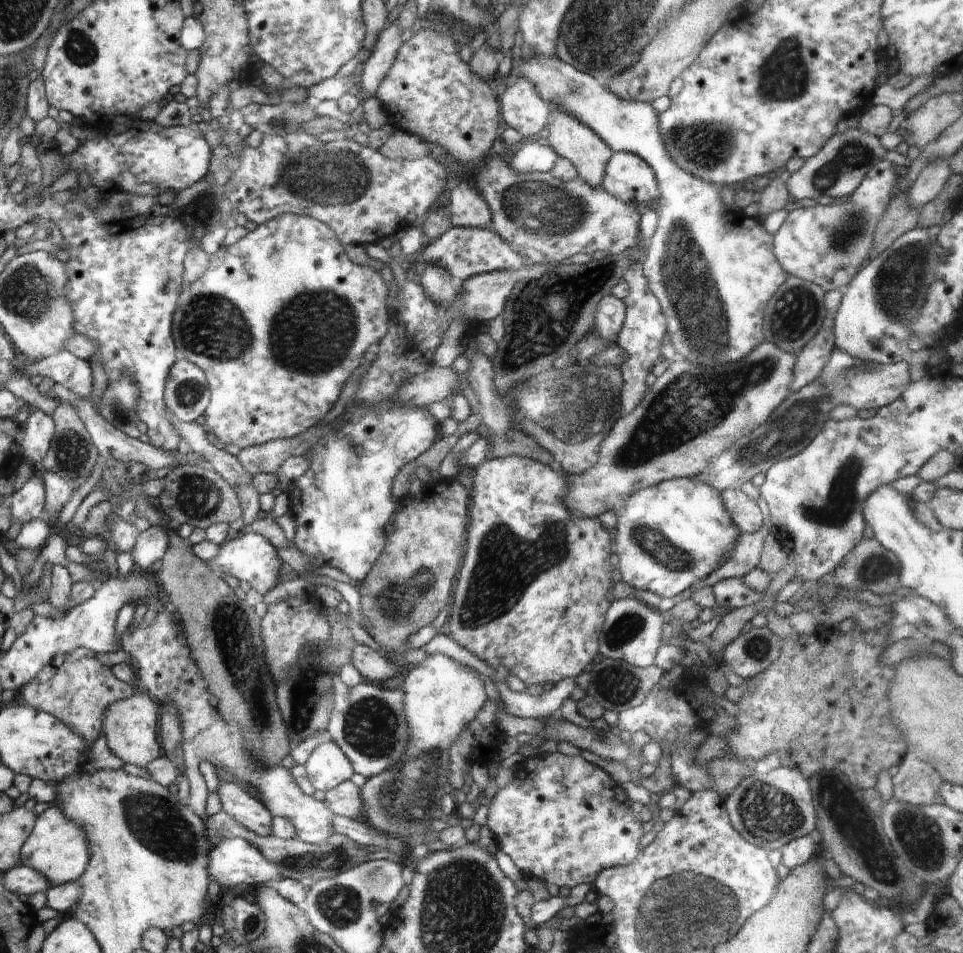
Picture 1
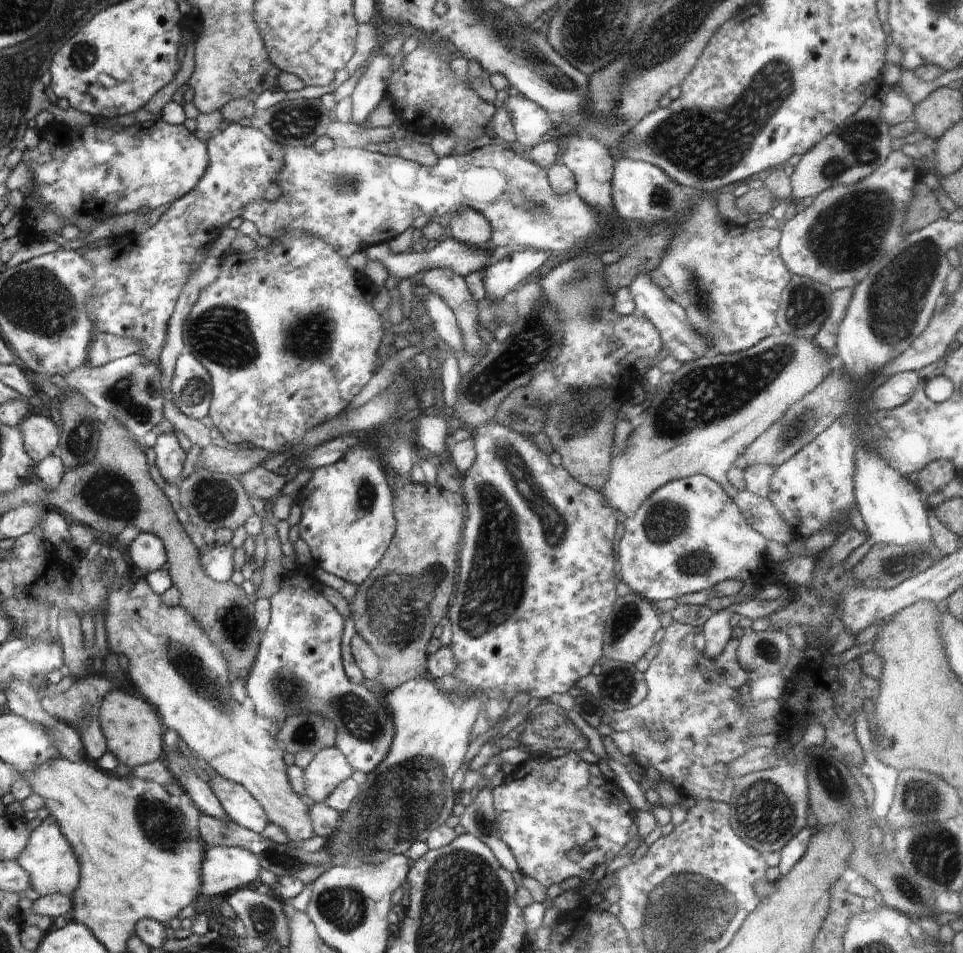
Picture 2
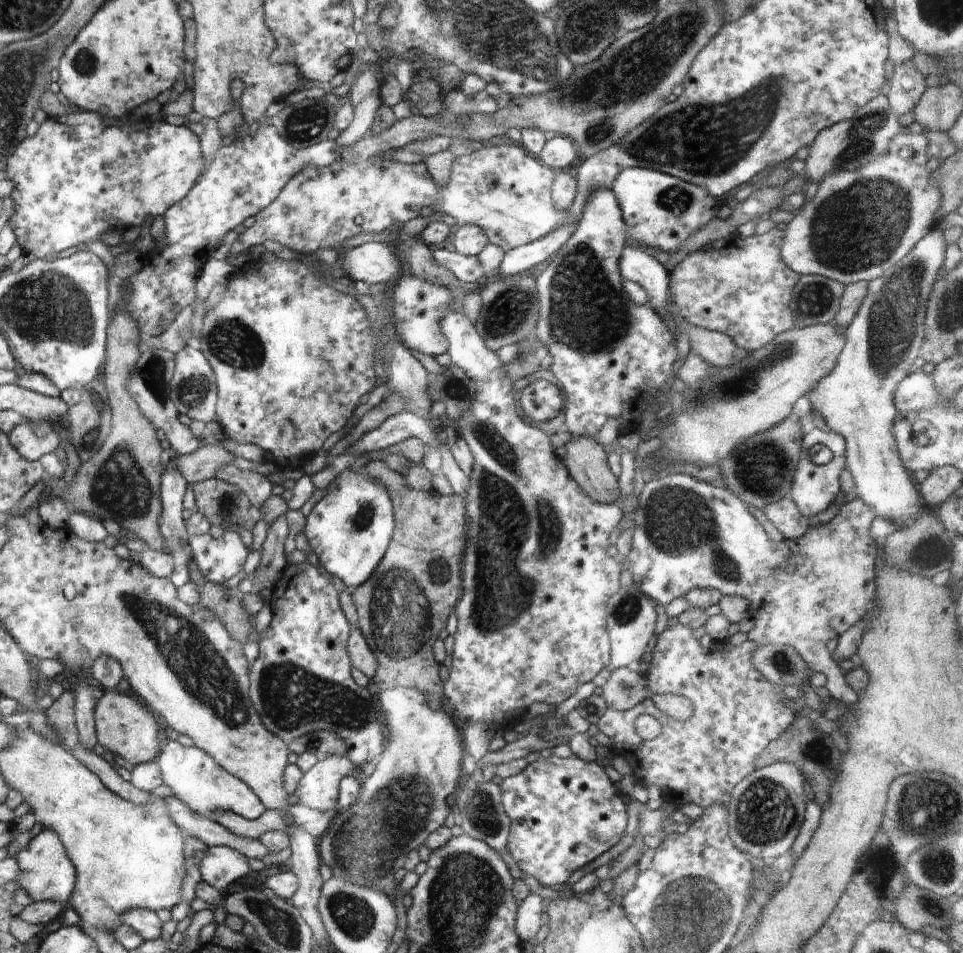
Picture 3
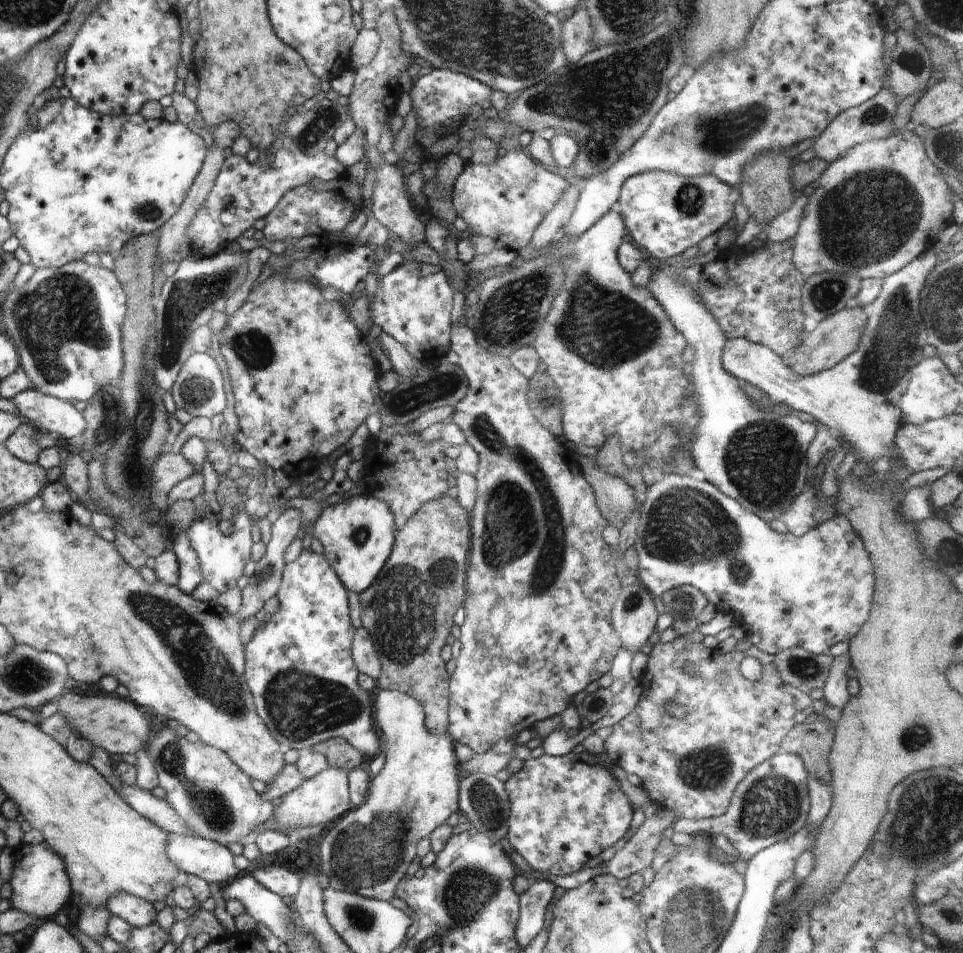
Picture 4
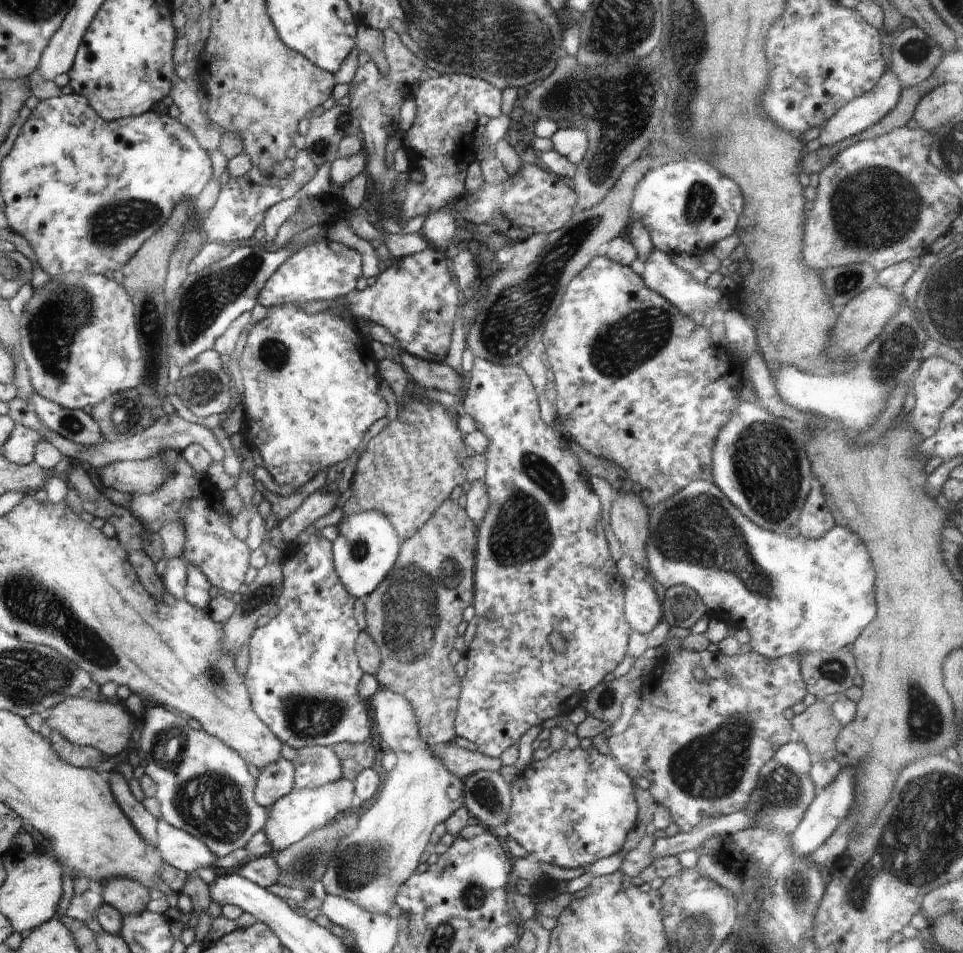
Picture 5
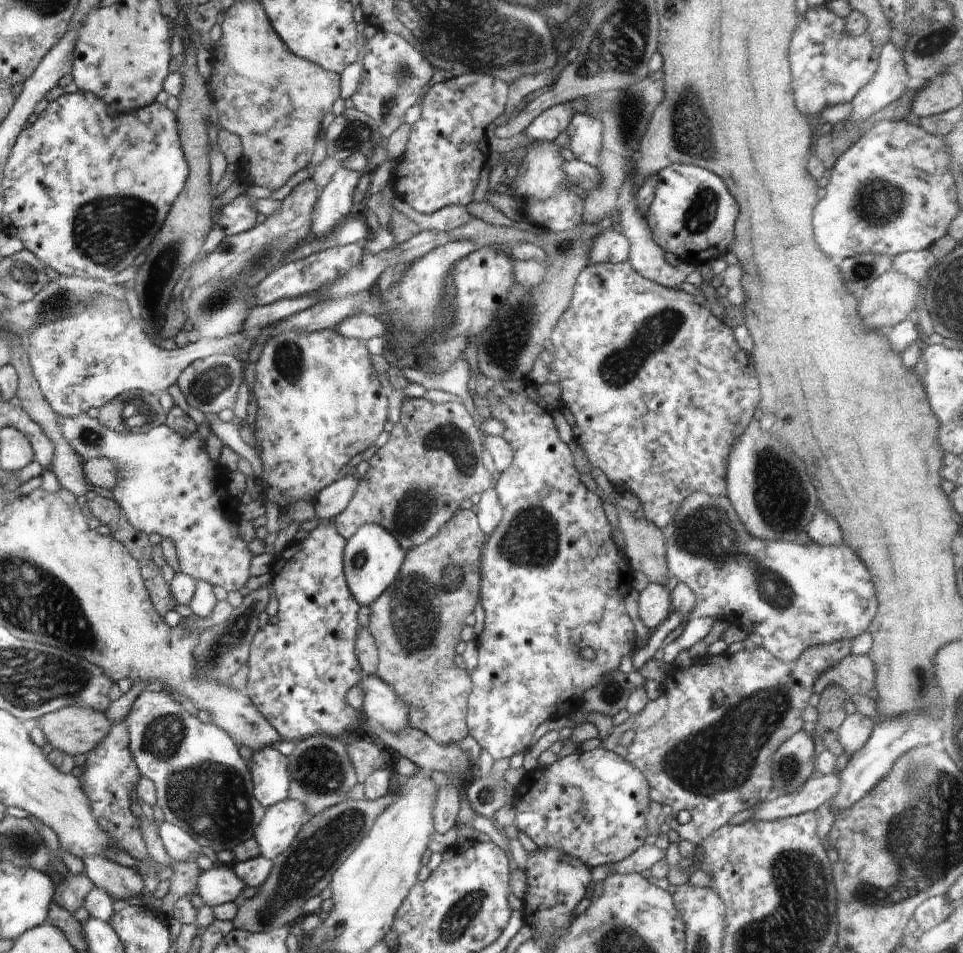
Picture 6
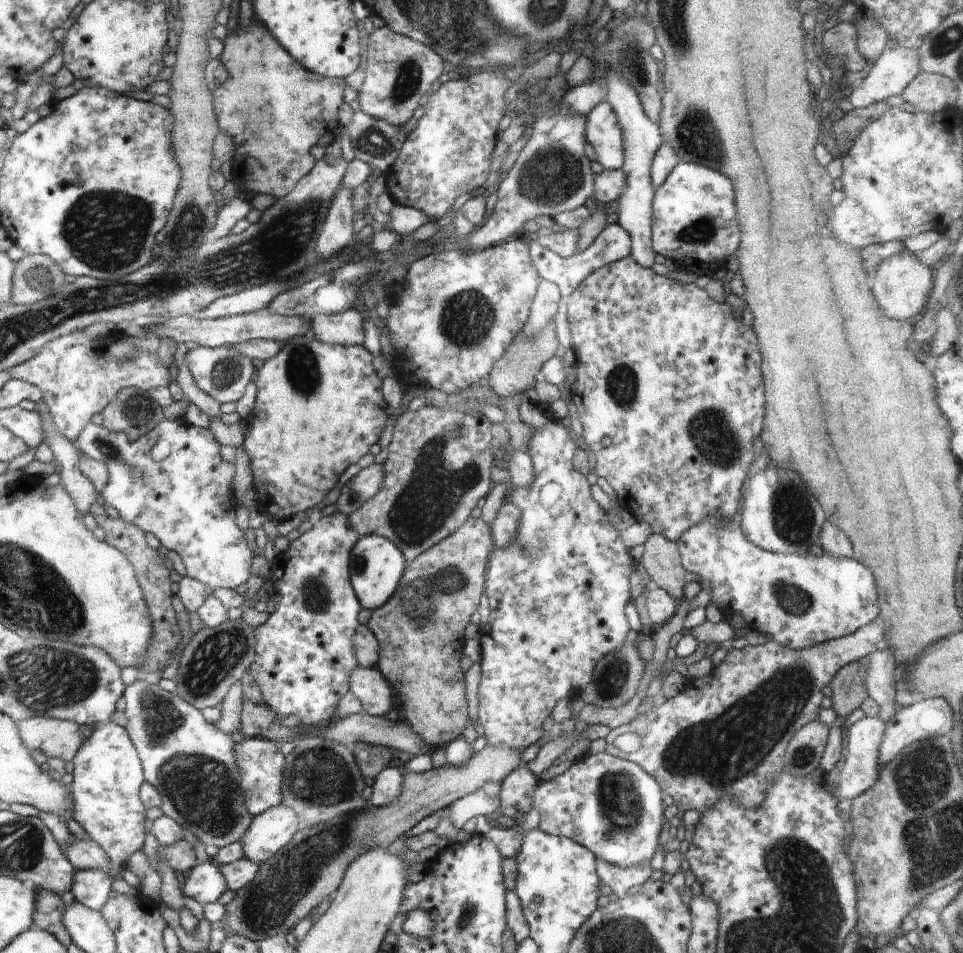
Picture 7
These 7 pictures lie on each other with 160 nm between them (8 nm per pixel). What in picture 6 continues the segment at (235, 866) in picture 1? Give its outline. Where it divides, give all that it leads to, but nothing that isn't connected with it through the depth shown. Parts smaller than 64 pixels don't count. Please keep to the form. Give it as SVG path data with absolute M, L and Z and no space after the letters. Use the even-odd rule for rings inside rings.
M162 821L158 824L158 830L166 852L174 862L194 861L196 863L197 858L204 855L201 846L193 836L178 828L178 825Z

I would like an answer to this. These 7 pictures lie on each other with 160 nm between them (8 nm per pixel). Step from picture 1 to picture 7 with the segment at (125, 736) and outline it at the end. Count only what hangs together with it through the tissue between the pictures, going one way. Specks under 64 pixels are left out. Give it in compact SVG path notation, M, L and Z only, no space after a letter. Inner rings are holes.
M48 716L30 717L16 722L25 747L32 753L40 750L48 757L73 760L81 748L79 724Z

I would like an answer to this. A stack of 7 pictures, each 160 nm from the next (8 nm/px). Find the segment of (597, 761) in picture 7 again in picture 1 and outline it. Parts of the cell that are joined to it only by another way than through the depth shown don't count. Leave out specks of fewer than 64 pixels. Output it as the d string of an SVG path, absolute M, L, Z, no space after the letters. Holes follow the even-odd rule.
M542 753L521 760L514 780L504 788L495 789L489 803L488 828L495 835L499 850L505 852L525 877L539 878L544 883L569 886L592 883L601 870L628 864L640 852L642 823L634 817L632 802L620 784L604 770L584 757L563 753Z

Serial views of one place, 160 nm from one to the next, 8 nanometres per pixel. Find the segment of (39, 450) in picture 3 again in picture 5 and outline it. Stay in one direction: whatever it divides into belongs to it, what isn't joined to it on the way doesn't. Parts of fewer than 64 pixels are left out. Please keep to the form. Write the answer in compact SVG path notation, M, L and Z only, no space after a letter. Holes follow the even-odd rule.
M15 423L8 440L4 443L1 455L11 463L27 465L33 461L36 445L44 440L36 429L29 429Z

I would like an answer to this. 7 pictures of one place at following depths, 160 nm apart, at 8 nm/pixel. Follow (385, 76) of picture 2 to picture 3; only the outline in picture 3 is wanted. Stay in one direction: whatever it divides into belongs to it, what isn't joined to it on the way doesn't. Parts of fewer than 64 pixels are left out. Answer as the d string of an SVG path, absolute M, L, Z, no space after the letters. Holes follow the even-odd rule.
M366 96L364 100L360 100L356 106L353 106L353 120L350 122L350 126L342 131L335 140L339 148L352 146L362 136L370 133L374 116L381 103L379 96Z

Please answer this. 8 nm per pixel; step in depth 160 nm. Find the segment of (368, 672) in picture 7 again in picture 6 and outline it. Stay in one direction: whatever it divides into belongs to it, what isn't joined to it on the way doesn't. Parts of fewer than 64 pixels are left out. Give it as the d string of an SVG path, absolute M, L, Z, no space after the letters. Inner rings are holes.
M364 675L357 685L363 692L361 713L364 718L374 718L391 731L408 726L408 708L378 675Z

